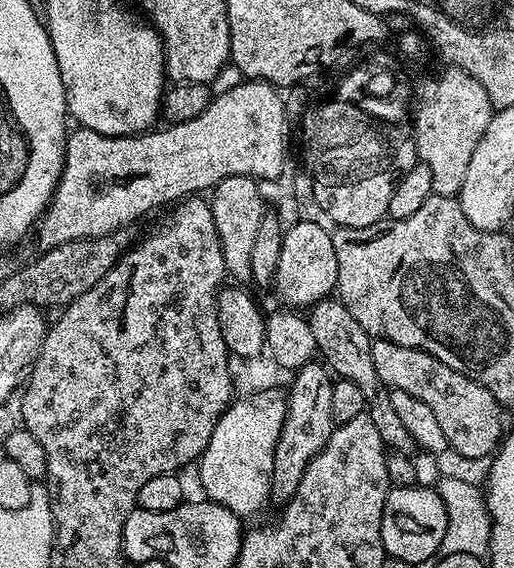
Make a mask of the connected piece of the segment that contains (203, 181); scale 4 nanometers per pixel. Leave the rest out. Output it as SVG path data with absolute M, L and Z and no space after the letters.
M244 79L239 83L243 84L235 84L232 88L225 89L220 96L218 93L218 95L211 99L209 106L205 110L201 110L201 114L197 118L189 118L189 122L181 122L180 124L167 124L163 126L163 129L160 127L158 130L140 132L138 136L110 136L109 134L97 134L97 130L89 130L82 126L76 127L67 137L67 149L63 159L63 173L59 175L55 192L51 195L51 203L47 205L47 210L43 213L37 225L40 249L56 248L65 242L101 238L114 232L130 229L132 227L130 224L134 220L141 219L146 212L151 212L154 208L161 207L162 204L171 206L184 198L191 198L196 194L206 193L230 176L249 176L256 182L266 182L277 180L284 175L283 151L287 148L287 112L283 109L282 98L279 97L281 95L280 89L276 85L267 84L263 80Z

